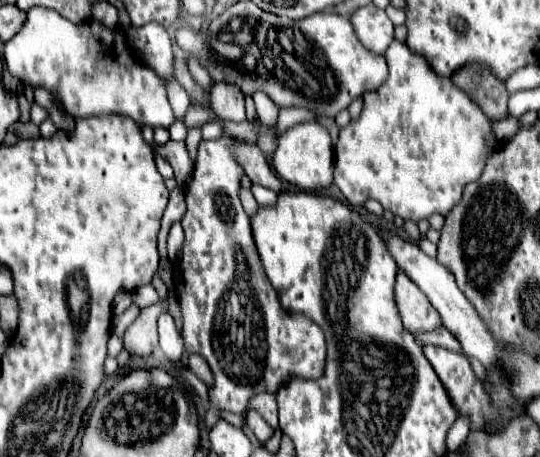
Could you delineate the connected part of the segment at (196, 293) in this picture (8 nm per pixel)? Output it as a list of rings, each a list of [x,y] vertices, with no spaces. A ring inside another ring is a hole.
[[[227,134],[217,140],[201,140],[193,180],[189,190],[185,192],[187,212],[181,218],[185,244],[177,272],[181,274],[183,282],[175,282],[175,292],[181,316],[185,318],[185,348],[189,354],[201,352],[213,372],[213,384],[209,386],[209,408],[205,414],[207,428],[211,428],[219,420],[223,410],[243,414],[251,396],[265,390],[275,394],[279,384],[287,380],[287,376],[293,374],[301,378],[317,378],[323,374],[325,366],[325,338],[321,328],[307,316],[283,312],[277,292],[273,290],[265,276],[265,270],[261,268],[261,258],[257,256],[257,246],[253,244],[251,218],[247,216],[239,200],[241,176],[245,176],[241,164],[237,164],[237,158],[233,156],[233,148],[239,144],[243,142]],[[221,196],[227,196],[229,204],[225,204]]]

